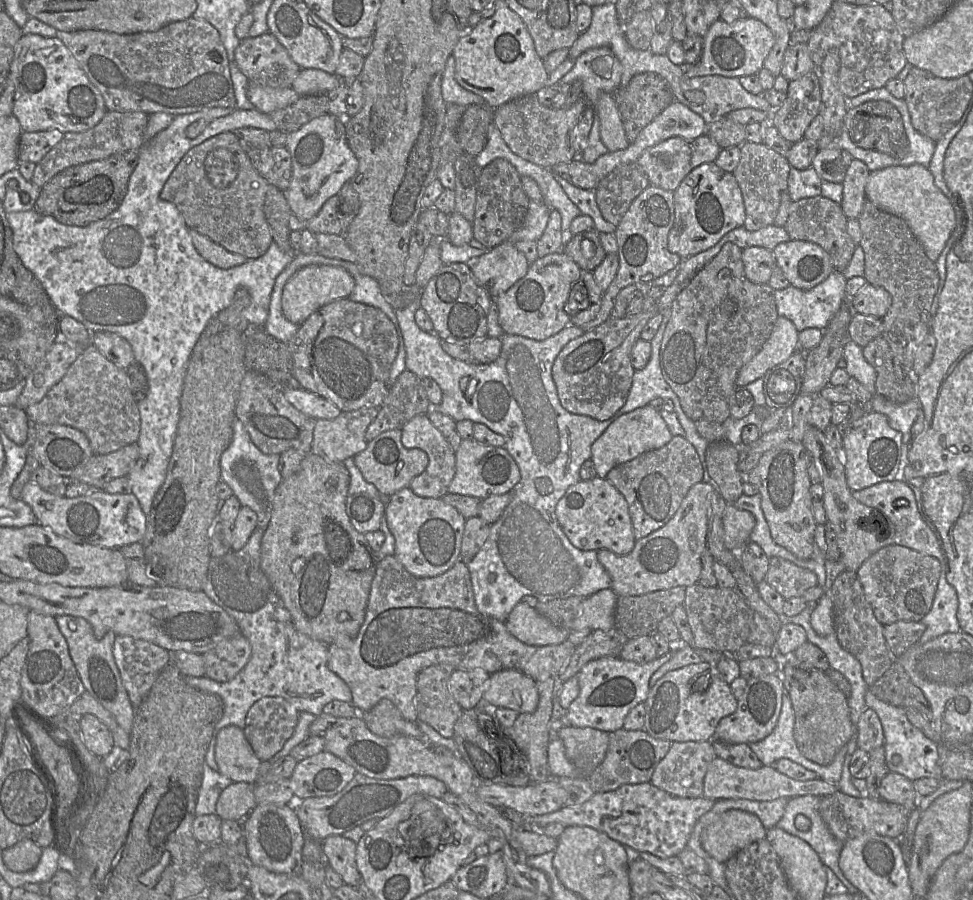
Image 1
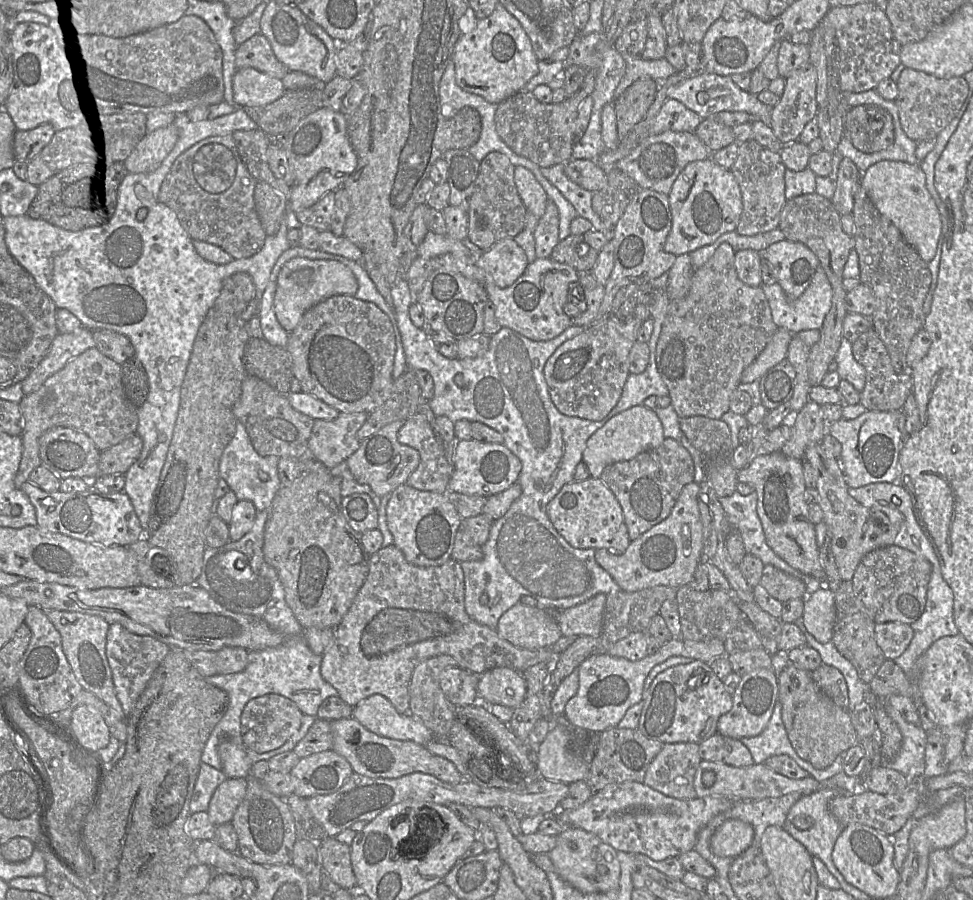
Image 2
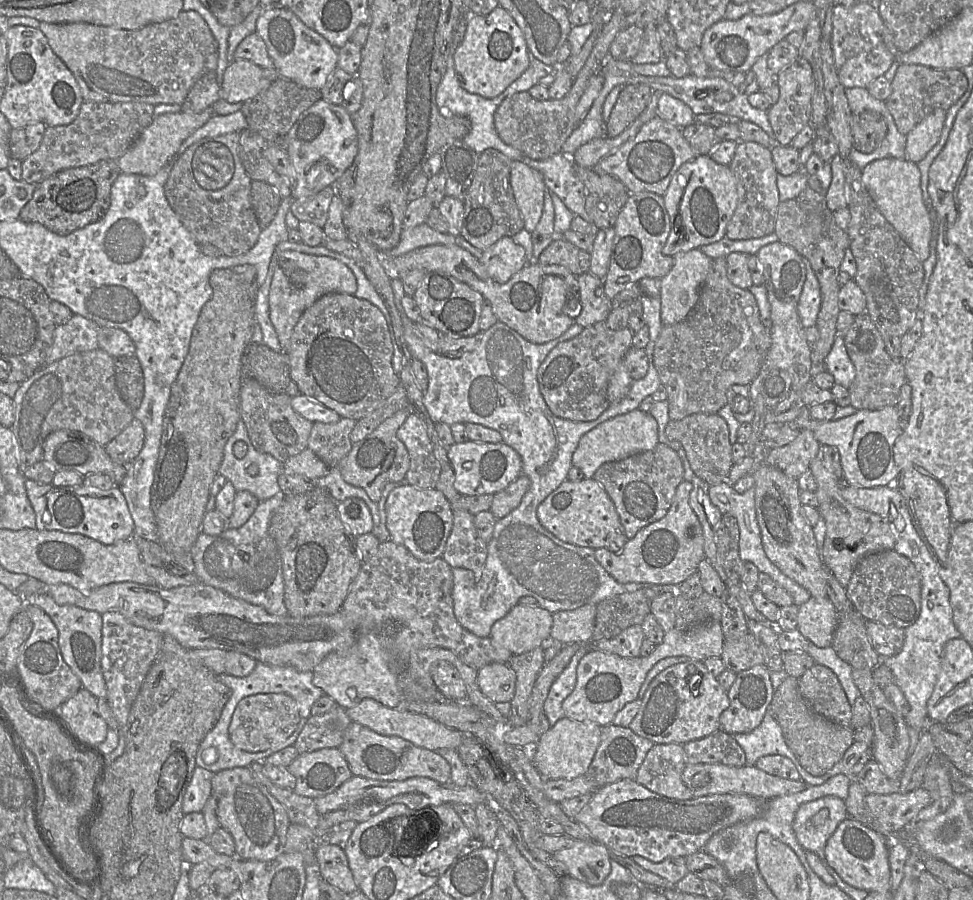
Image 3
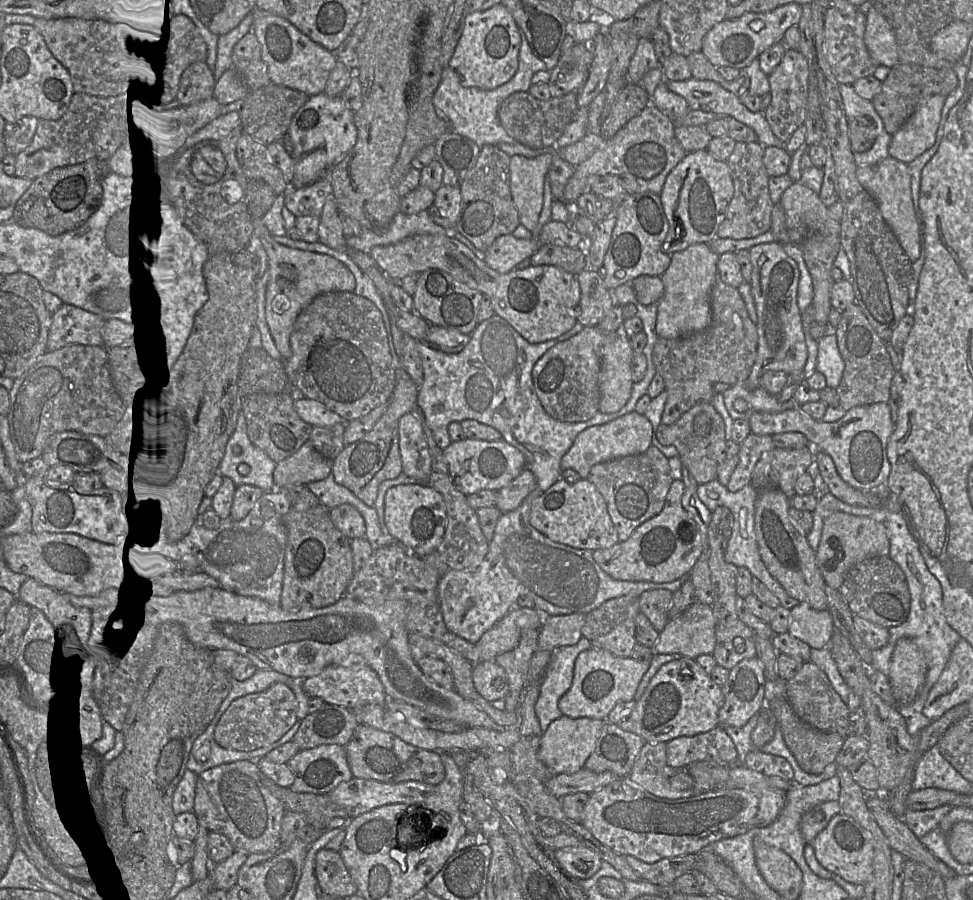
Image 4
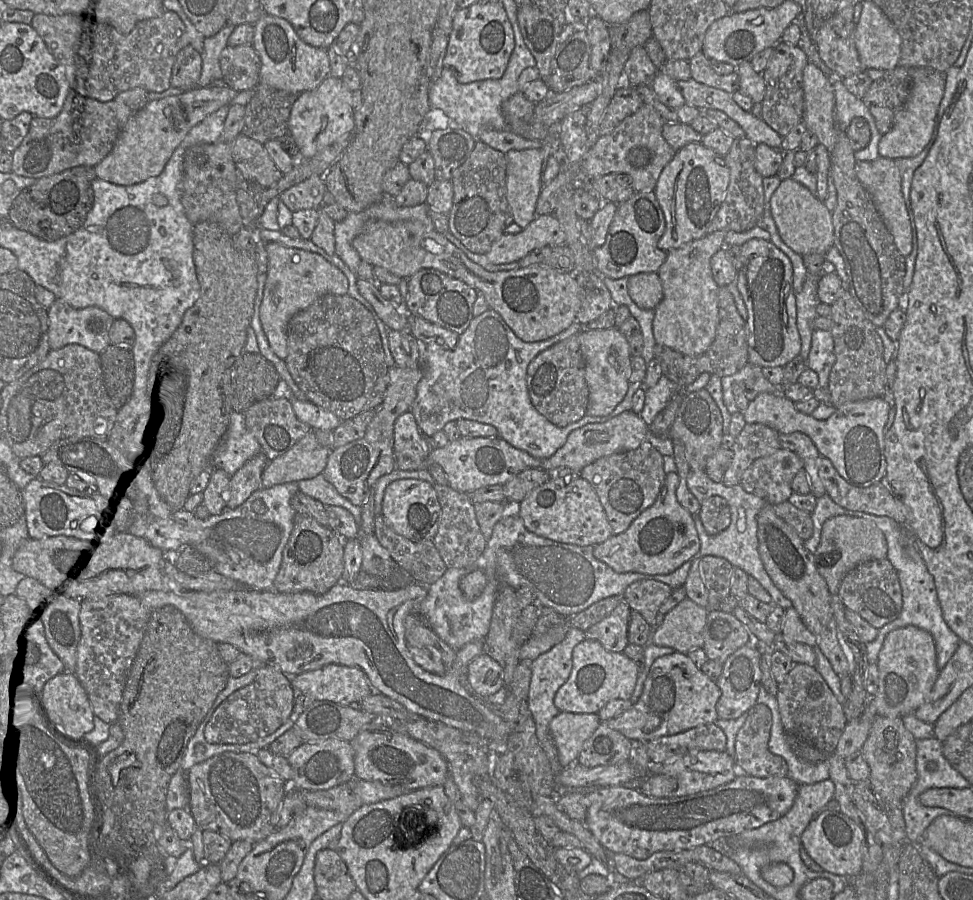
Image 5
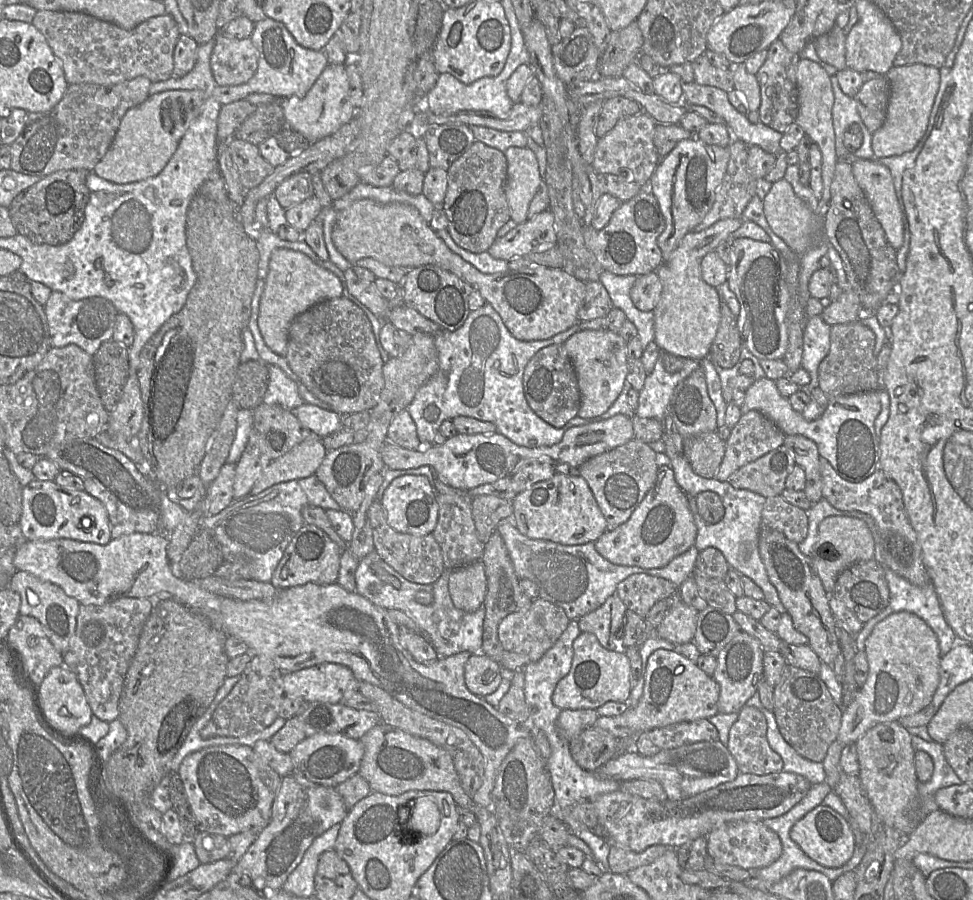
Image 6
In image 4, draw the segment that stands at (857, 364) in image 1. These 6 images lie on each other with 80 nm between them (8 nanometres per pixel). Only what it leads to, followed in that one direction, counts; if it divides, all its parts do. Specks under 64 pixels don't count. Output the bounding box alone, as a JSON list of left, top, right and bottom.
[816,333,845,388]

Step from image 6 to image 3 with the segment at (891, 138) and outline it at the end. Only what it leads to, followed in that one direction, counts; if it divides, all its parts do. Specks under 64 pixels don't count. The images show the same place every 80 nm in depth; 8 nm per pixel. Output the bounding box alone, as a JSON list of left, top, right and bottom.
[906,109,945,163]

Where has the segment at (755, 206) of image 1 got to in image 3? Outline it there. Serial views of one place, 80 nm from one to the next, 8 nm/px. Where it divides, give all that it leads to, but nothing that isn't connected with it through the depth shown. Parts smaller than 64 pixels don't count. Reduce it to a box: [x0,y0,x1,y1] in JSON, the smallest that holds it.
[725,142,778,240]

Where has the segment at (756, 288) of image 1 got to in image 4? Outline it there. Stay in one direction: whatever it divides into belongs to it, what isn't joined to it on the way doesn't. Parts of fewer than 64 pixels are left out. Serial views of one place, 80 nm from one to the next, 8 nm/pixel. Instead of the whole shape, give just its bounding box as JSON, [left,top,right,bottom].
[653,278,758,424]

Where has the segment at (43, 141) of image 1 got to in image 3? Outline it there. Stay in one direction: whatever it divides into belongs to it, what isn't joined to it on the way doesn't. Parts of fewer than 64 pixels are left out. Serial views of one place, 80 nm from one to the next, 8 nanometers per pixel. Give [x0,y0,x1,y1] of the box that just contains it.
[9,123,46,161]

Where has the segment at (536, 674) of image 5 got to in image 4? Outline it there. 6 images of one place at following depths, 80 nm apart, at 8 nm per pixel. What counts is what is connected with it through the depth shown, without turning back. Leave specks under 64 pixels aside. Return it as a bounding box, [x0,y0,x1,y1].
[535,637,592,734]

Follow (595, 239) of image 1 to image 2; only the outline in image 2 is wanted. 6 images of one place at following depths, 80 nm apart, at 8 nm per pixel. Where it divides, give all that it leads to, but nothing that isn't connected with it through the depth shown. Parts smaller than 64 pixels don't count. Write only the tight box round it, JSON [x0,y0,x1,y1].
[550,234,599,273]

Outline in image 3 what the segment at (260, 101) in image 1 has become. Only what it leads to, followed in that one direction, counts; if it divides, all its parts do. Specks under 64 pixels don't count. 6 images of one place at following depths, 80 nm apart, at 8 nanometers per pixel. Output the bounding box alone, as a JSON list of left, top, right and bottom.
[220,60,272,103]

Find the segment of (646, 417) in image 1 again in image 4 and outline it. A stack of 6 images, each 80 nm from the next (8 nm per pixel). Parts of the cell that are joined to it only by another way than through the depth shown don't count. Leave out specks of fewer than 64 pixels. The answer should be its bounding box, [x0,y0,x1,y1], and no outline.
[561,411,653,479]

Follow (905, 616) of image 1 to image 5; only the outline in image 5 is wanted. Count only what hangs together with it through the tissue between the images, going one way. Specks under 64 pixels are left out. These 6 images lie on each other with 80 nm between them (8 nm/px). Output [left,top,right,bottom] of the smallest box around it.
[836,558,903,629]

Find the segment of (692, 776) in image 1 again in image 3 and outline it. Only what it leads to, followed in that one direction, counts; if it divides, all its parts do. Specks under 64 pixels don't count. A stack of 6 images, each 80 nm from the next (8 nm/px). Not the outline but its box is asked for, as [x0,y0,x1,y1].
[635,744,694,800]

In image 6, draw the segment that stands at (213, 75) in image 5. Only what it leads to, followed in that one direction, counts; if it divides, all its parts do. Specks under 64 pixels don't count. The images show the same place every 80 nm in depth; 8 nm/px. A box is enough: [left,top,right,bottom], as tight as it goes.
[149,40,217,94]

